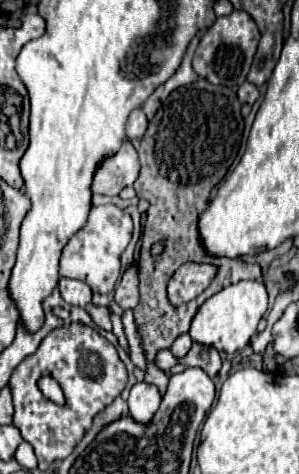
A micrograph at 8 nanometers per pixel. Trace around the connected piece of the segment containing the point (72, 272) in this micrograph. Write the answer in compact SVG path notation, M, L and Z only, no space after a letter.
M116 205L92 207L86 225L68 239L62 259L60 275L70 279L80 279L92 287L94 293L110 293L120 275L120 255L132 237L132 217Z

